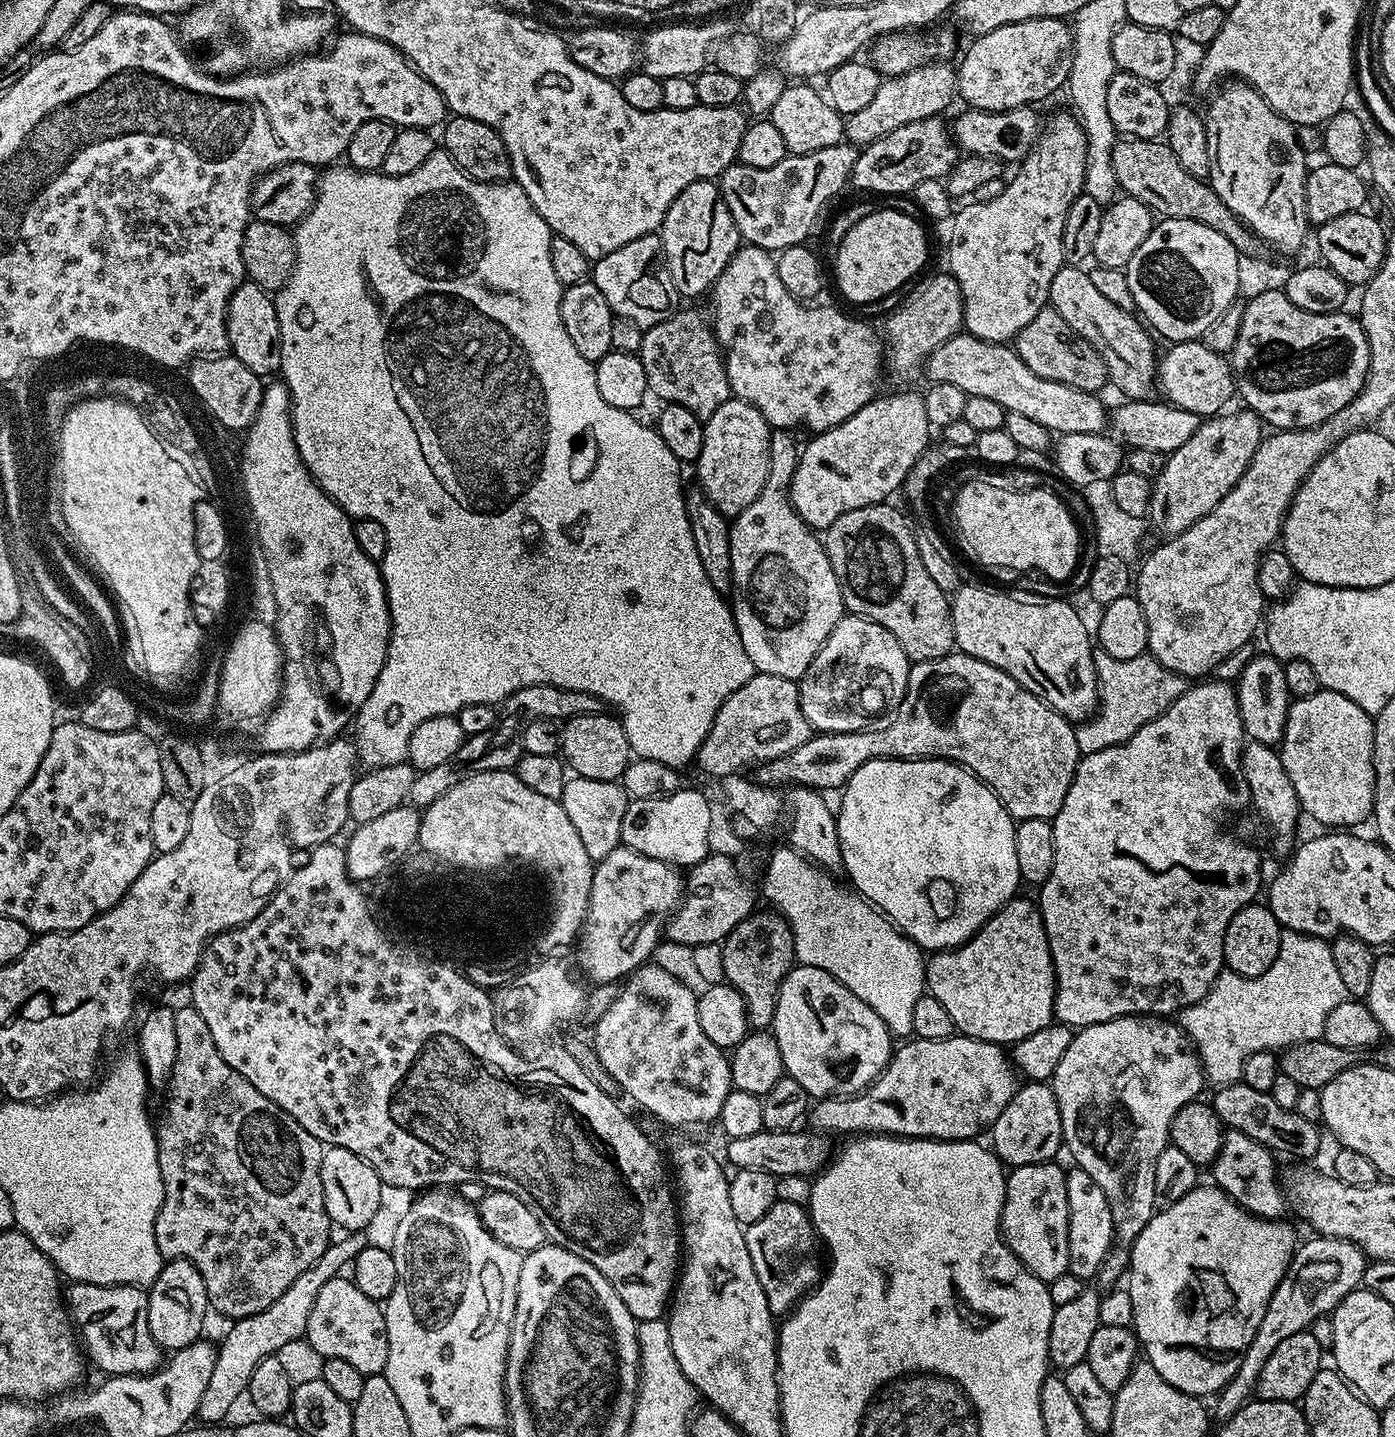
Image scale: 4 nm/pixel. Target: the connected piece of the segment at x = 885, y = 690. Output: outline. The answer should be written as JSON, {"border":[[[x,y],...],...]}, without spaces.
{"border":[[[845,614],[834,626],[830,638],[818,650],[814,662],[806,670],[800,685],[800,705],[810,722],[810,726],[817,732],[862,732],[873,723],[875,716],[884,711],[895,710],[900,699],[908,689],[908,670],[910,661],[902,650],[898,638],[890,634],[878,622],[868,620],[864,616]]]}

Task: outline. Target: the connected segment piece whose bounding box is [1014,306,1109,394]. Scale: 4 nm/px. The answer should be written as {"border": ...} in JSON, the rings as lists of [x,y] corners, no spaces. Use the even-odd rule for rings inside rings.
{"border":[[[1050,306],[1036,313],[1034,322],[1026,326],[1016,335],[1014,341],[1016,353],[1034,370],[1038,378],[1050,378],[1050,382],[1062,382],[1066,386],[1074,386],[1083,392],[1099,393],[1103,384],[1109,383],[1108,371],[1094,346],[1086,342],[1066,322],[1062,322],[1062,314],[1055,312]]]}

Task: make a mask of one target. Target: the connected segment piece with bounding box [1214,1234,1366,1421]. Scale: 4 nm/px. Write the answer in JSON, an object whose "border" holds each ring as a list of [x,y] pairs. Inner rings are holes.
{"border":[[[1333,1236],[1311,1237],[1299,1245],[1292,1261],[1288,1263],[1288,1272],[1278,1282],[1270,1302],[1266,1306],[1266,1314],[1262,1314],[1262,1323],[1258,1325],[1258,1334],[1254,1334],[1254,1342],[1239,1357],[1238,1374],[1215,1397],[1216,1412],[1221,1421],[1226,1421],[1238,1410],[1242,1410],[1257,1391],[1260,1375],[1278,1342],[1290,1338],[1290,1334],[1311,1329],[1316,1319],[1327,1316],[1355,1288],[1361,1287],[1366,1267],[1364,1252],[1349,1240]]]}

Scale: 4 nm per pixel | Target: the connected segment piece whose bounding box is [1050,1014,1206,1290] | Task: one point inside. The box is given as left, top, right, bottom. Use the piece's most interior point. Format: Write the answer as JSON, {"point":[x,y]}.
{"point":[1118,1086]}

